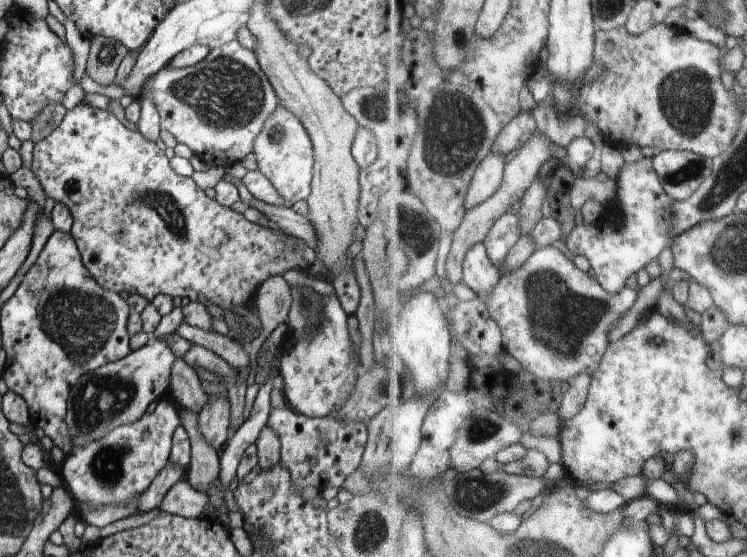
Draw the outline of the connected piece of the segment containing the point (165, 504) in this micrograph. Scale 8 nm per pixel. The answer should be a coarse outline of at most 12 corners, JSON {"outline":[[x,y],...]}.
{"outline":[[185,481],[167,490],[159,509],[198,519],[209,504],[206,494]]}

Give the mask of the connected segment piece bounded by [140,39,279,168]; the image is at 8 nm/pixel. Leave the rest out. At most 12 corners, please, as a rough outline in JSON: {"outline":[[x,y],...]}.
{"outline":[[237,39],[140,98],[209,168],[250,154],[279,99]]}

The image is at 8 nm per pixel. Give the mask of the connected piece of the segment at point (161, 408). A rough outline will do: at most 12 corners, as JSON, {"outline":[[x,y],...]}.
{"outline":[[177,404],[65,456],[75,503],[124,505],[169,460]]}

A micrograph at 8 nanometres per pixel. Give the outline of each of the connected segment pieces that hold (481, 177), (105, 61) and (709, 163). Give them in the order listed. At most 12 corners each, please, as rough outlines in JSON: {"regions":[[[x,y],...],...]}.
{"regions":[[[490,154],[479,168],[467,199],[481,206],[504,186],[506,154]],[[90,38],[86,75],[112,85],[129,50],[114,38]],[[686,149],[655,157],[665,190],[692,198],[714,174],[714,159]]]}

